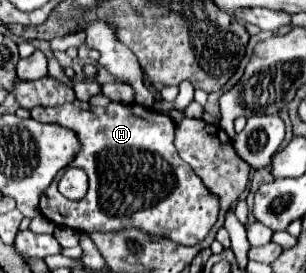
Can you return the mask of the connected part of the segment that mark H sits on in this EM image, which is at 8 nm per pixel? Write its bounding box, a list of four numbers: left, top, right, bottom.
[31,100,219,246]

